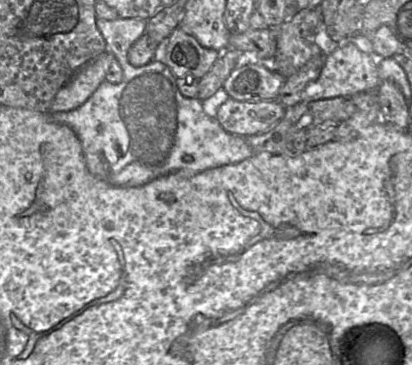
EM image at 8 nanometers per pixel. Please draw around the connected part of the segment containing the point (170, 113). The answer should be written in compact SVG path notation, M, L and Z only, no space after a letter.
M141 18L96 19L97 28L108 51L119 63L123 79L119 83L104 81L80 107L68 112L48 112L52 120L74 130L82 145L89 172L118 187L138 187L179 171L205 171L242 162L254 152L244 136L227 132L216 117L210 117L199 98L187 98L177 85L177 77L162 61L153 60L135 67L128 60L131 46L145 34L147 20Z

